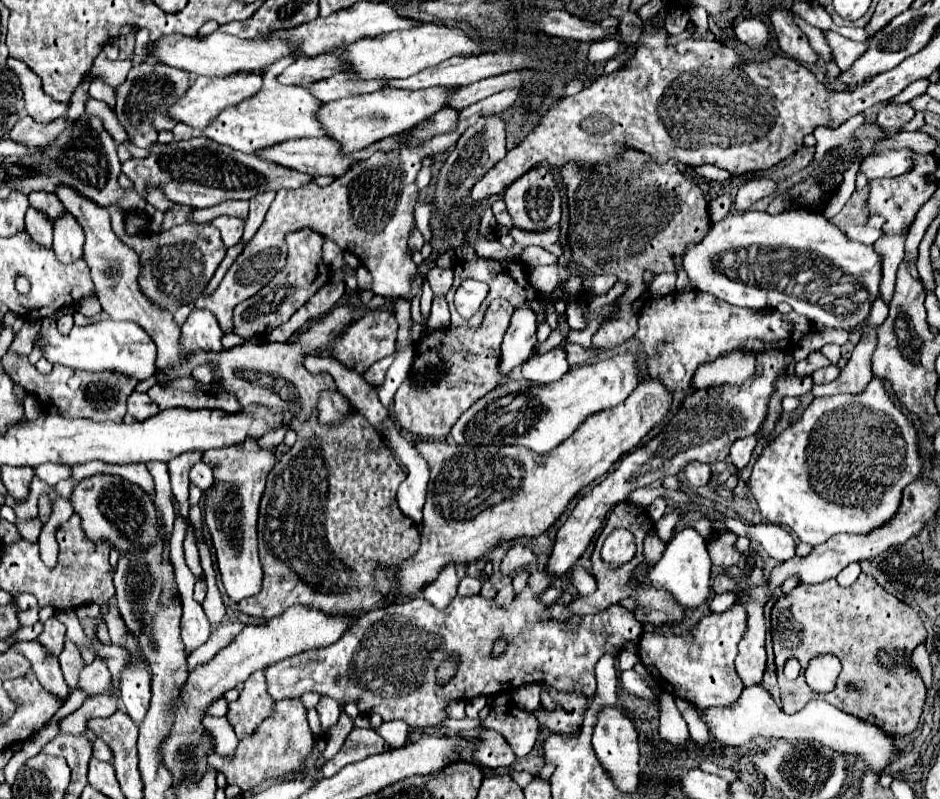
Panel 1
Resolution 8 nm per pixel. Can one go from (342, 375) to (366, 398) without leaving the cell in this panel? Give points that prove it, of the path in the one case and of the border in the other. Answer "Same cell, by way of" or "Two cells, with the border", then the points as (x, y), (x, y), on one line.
Same cell, by way of (357, 384)

